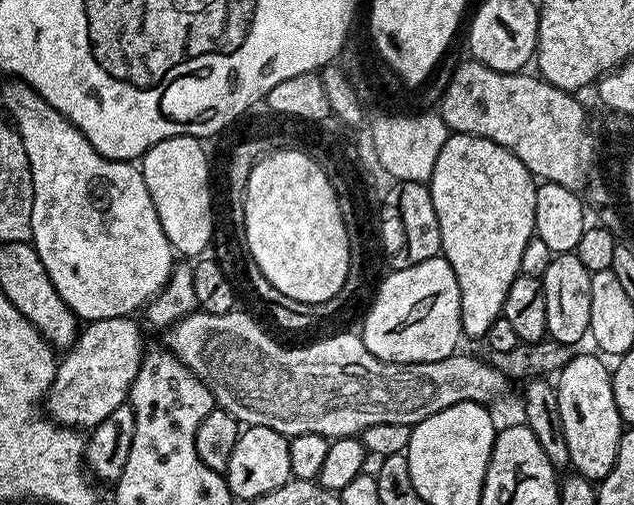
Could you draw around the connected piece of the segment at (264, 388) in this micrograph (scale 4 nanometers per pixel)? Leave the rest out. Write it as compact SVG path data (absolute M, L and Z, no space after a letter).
M198 309L193 314L186 315L184 319L179 319L172 324L168 328L167 334L169 334L170 343L168 343L168 346L171 348L173 356L188 371L195 373L195 377L199 377L199 381L203 381L203 385L209 387L209 391L213 395L213 402L220 410L235 416L238 424L275 429L287 437L302 435L303 433L315 433L316 435L324 435L326 439L332 441L334 439L360 436L361 432L366 431L371 425L412 425L431 417L435 413L439 413L439 409L447 409L451 405L459 405L460 403L492 404L492 399L496 395L503 394L505 386L507 386L505 374L498 371L492 362L485 361L483 363L479 359L472 359L469 355L461 355L462 353L448 355L443 361L435 361L434 363L388 363L379 357L375 357L375 353L371 353L367 349L367 345L361 340L360 334L357 333L353 333L353 335L333 333L328 337L321 337L313 341L310 347L284 347L283 344L276 343L267 332L261 331L260 325L247 312L240 311L240 309L219 313L218 315L212 315L209 311Z

